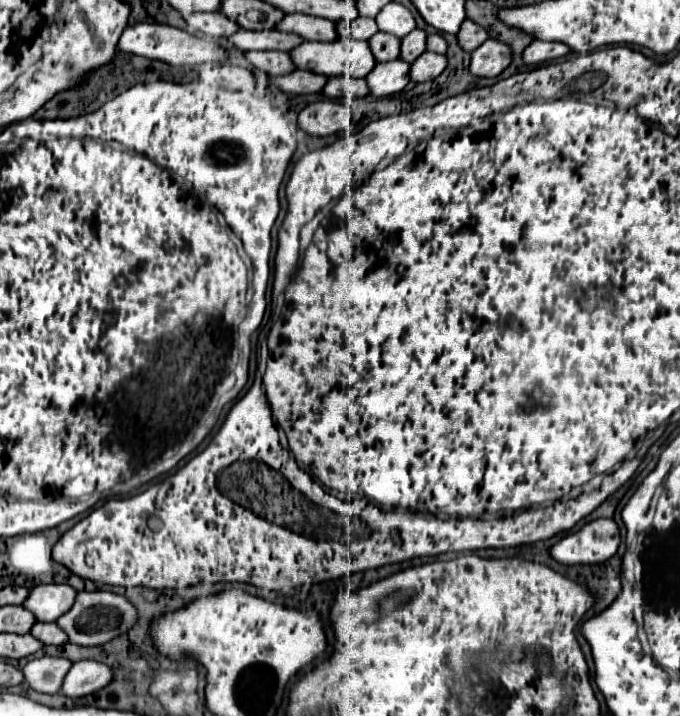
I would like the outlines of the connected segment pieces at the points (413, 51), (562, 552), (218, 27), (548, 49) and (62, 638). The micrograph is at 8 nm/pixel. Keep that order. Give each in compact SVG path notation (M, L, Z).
M415 28L413 32L409 32L407 36L401 38L401 52L399 52L399 58L405 60L405 62L415 62L415 58L419 54L425 52L425 30L419 30Z
M597 518L587 522L577 532L567 534L549 554L559 564L599 564L611 558L619 548L619 528L611 518Z
M195 12L195 14L183 16L183 18L189 26L189 32L201 32L201 34L213 36L213 38L227 38L239 30L239 26L235 26L235 22L231 22L229 18L223 18L217 12Z
M533 40L523 50L523 62L525 64L539 64L539 62L561 58L565 54L569 54L569 48L559 44L559 42L539 42L539 40Z
M35 622L35 626L31 628L31 634L33 634L39 642L43 642L45 646L49 646L49 644L59 646L59 644L65 644L65 642L67 642L67 634L65 634L55 622L51 622L51 624Z

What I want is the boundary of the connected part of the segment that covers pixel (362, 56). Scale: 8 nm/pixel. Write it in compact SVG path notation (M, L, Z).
M337 38L333 42L303 42L295 46L291 52L291 60L299 70L309 70L323 76L351 76L351 78L365 78L375 66L375 58L367 46L367 42L353 40L353 38Z

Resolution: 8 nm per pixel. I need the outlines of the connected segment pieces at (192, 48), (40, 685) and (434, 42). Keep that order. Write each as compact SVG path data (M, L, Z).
M135 24L135 26L127 26L119 38L119 50L121 52L129 52L129 54L137 54L137 56L145 56L149 60L161 60L173 66L185 66L185 64L203 64L203 62L213 62L213 60L221 60L225 56L225 52L213 44L211 40L205 38L197 38L187 34L185 30L167 26L167 24Z
M43 656L43 658L33 658L23 666L23 676L25 682L45 694L55 694L59 692L65 674L69 672L71 662L67 658L53 658L53 656Z
M431 34L431 36L427 36L427 50L437 52L437 54L445 54L447 42L439 34Z

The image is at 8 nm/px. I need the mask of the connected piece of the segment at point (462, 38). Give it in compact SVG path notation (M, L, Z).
M465 20L465 22L461 24L459 32L457 32L457 42L459 42L459 46L461 46L465 52L473 52L473 50L475 50L477 46L481 46L487 38L489 38L487 32L485 32L479 24L475 24L475 22L471 22L471 20Z

